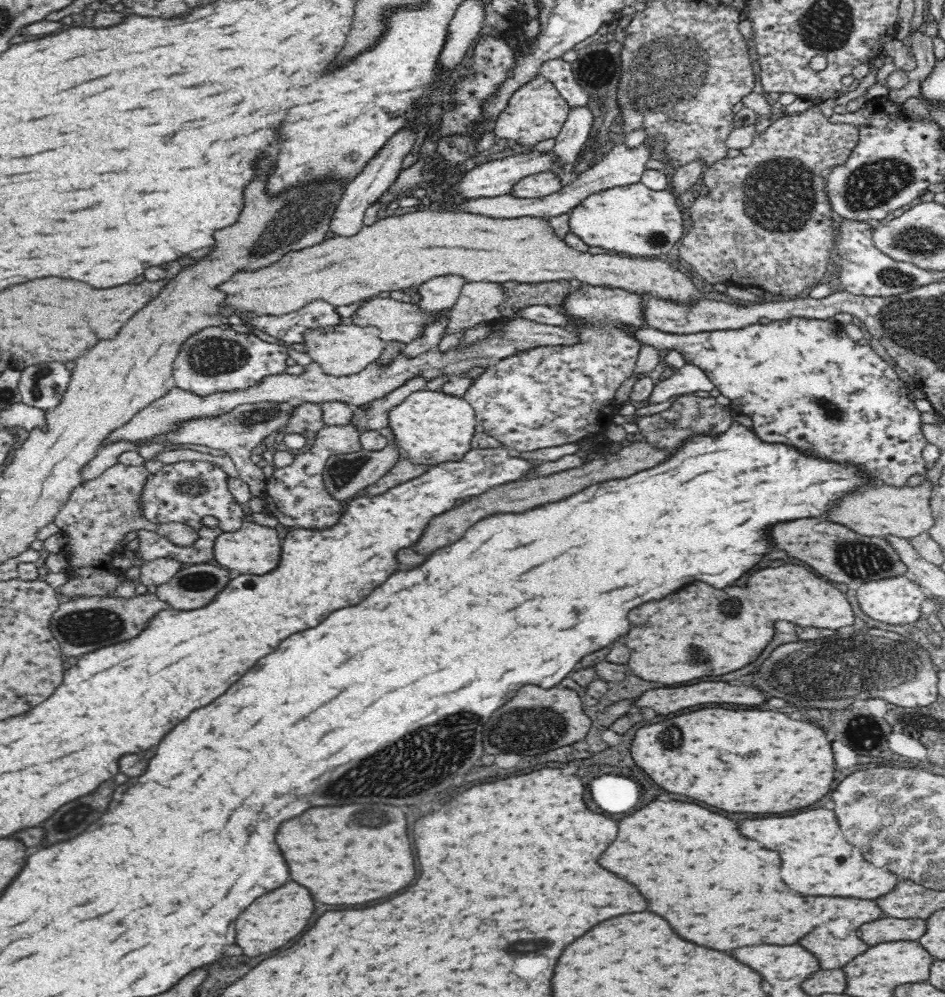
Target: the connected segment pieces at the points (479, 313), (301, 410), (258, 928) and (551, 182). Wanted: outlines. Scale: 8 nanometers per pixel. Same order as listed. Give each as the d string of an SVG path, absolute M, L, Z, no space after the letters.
M464 283L458 300L448 310L449 324L445 336L476 327L482 320L499 320L502 314L498 305L504 299L501 283Z
M305 402L299 404L290 412L288 422L288 426L284 427L281 431L278 431L276 436L274 436L275 443L273 445L273 450L275 451L291 452L291 449L283 442L283 438L286 434L292 434L294 432L294 434L302 434L306 439L306 442L304 447L292 451L292 453L302 453L309 448L312 448L317 432L320 432L320 430L325 427L321 405L318 403Z
M288 882L282 888L254 900L254 904L250 904L250 908L246 908L242 912L242 916L238 916L236 944L250 958L266 954L276 948L282 948L308 926L308 920L312 918L312 914L314 914L314 904L312 904L308 888L300 886L298 882Z
M537 172L514 183L511 196L515 198L538 199L562 191L562 182L556 172Z

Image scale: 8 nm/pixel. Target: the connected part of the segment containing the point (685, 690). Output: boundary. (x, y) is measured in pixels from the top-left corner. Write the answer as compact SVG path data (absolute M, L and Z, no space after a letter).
M700 682L692 686L680 686L680 688L658 688L658 690L648 690L640 698L634 700L633 710L640 710L644 706L654 708L658 714L672 714L684 708L700 706L700 704L746 704L746 706L756 706L766 700L766 694L760 692L754 686L730 686L728 682Z

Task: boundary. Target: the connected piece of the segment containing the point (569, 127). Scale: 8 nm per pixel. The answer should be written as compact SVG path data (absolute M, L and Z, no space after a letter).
M572 106L568 110L562 130L555 136L551 150L555 156L555 166L570 165L577 160L578 153L588 140L594 115L588 106Z

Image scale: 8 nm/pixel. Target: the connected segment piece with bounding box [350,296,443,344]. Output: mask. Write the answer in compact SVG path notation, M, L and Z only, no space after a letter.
M373 297L361 304L352 316L352 324L375 327L384 342L397 341L406 344L424 334L424 328L443 310L426 312L418 308L414 300L406 303L389 298Z

